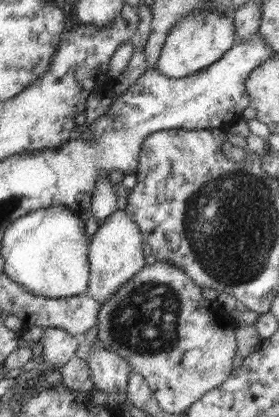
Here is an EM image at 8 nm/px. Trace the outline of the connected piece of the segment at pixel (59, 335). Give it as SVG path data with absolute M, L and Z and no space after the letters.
M55 326L45 328L45 333L40 340L43 345L43 353L40 362L45 361L58 368L67 364L74 357L81 343L79 337L74 337L61 328Z

